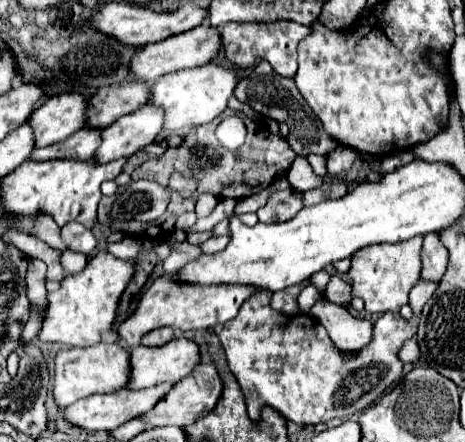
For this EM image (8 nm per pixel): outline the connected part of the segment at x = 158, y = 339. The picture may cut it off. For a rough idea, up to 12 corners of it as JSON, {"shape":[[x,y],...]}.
{"shape":[[170,327],[148,333],[142,339],[146,347],[162,347],[172,341]]}

